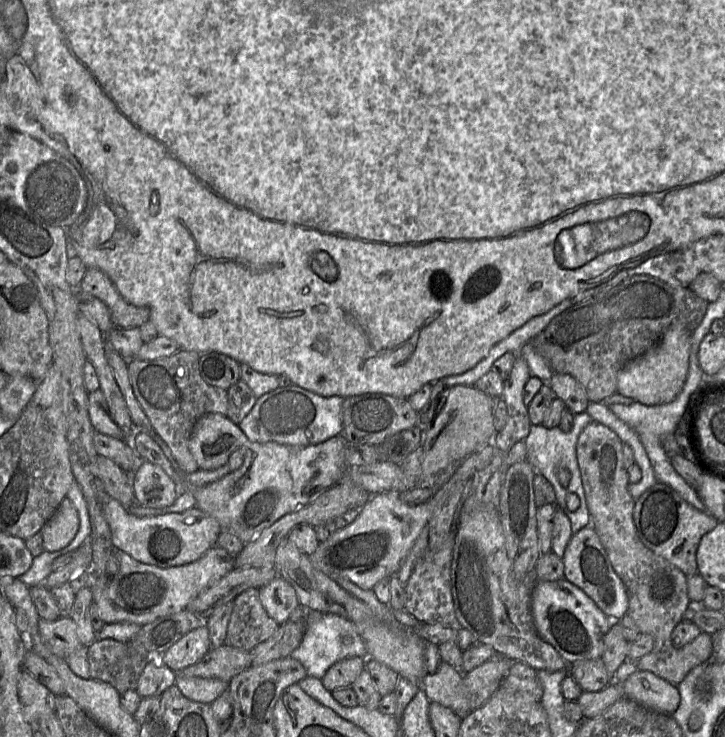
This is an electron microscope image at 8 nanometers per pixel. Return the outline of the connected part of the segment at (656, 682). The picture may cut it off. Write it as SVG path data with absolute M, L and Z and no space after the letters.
M637 670L621 687L626 698L658 712L672 715L680 705L677 686L650 671Z

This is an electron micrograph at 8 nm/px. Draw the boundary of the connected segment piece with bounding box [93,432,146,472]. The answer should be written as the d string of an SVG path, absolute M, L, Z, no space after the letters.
M95 432L93 444L98 455L112 460L125 472L135 472L144 460L124 439Z

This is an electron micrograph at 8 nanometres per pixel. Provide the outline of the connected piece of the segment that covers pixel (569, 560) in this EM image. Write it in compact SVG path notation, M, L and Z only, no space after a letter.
M590 525L573 534L563 557L564 578L583 590L612 621L619 621L628 612L626 587L614 570L595 528Z

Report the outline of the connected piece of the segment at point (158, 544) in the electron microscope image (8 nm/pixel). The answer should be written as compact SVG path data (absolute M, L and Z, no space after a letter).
M110 497L104 499L103 511L116 551L124 551L140 562L160 567L180 566L198 560L217 545L221 531L218 521L197 506L179 513L135 516L119 501Z

